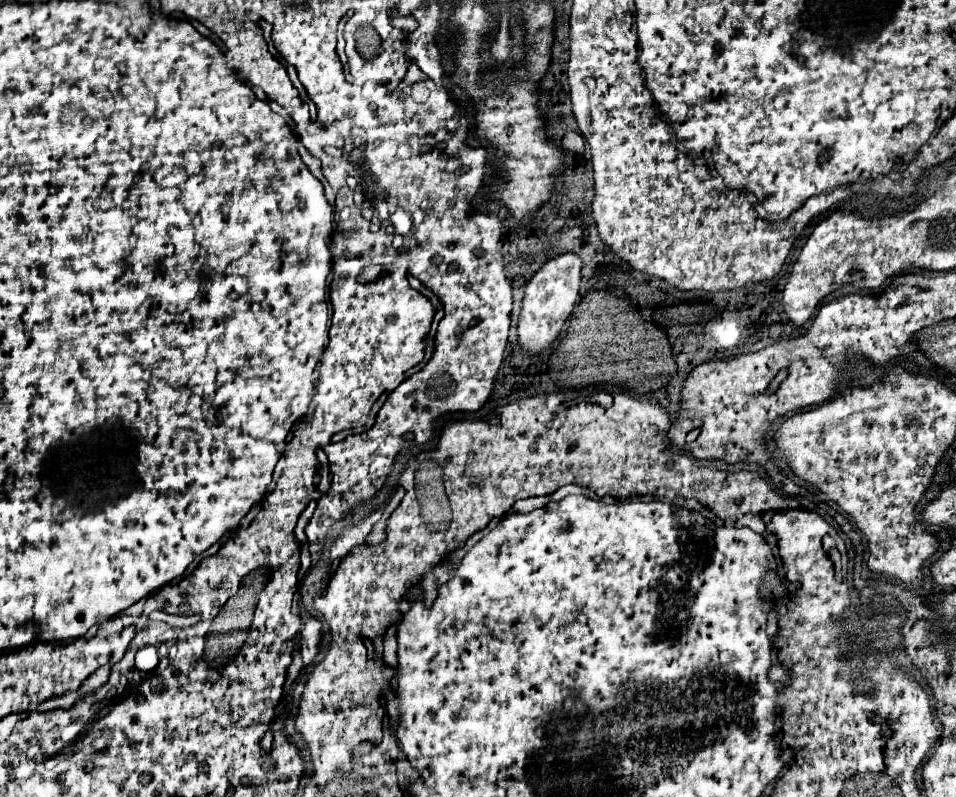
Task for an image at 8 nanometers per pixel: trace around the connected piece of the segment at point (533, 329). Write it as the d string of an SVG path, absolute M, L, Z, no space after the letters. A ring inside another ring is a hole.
M574 252L558 254L552 260L548 260L526 284L524 300L522 300L522 312L518 318L518 342L528 356L542 356L546 348L552 346L554 340L558 340L560 332L564 330L568 316L572 314L572 308L578 300L580 292L580 280L582 280L582 260Z

